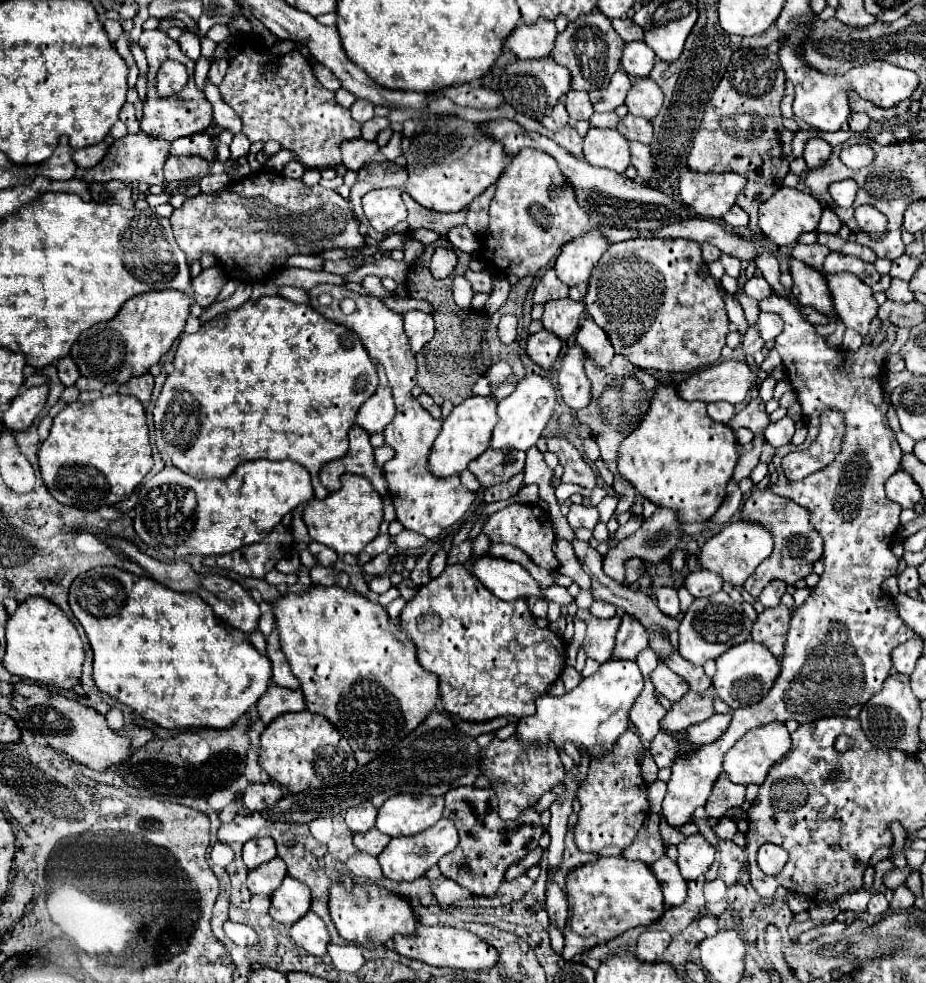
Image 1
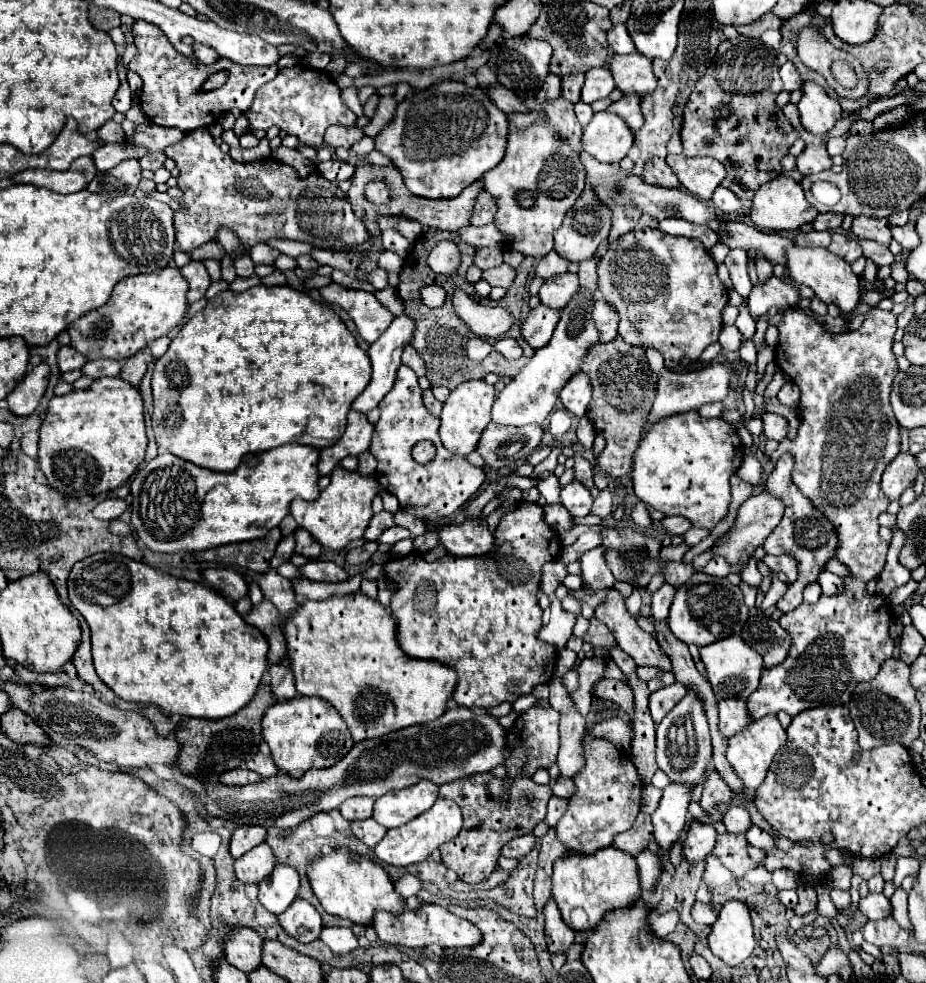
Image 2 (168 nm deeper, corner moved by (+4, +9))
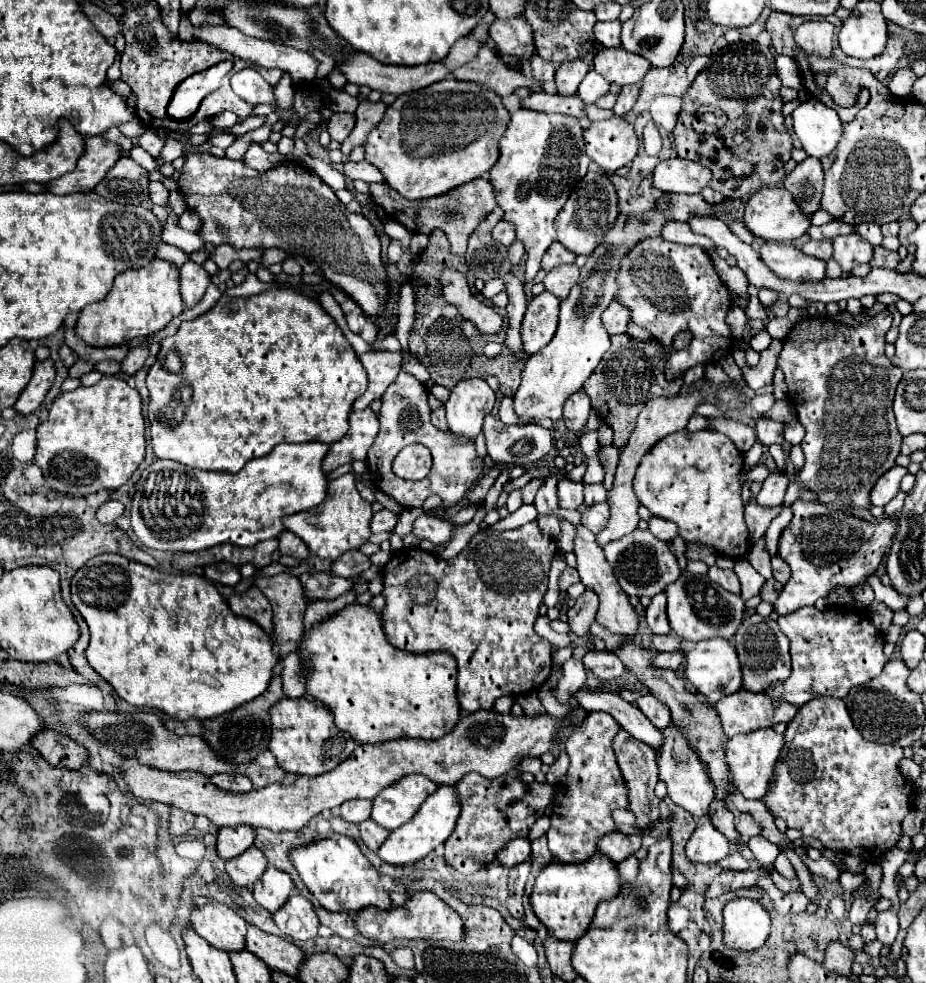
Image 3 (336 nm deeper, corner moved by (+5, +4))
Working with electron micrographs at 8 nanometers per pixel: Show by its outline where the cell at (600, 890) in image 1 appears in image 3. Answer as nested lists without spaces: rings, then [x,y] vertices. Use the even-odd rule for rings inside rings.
[[[596,853],[586,863],[578,865],[560,861],[552,861],[550,865],[546,865],[536,879],[530,903],[538,919],[556,939],[578,941],[588,931],[598,903],[614,899],[620,893],[620,887],[622,881],[620,875],[616,875],[616,865],[612,863],[612,859],[604,859],[604,855]]]

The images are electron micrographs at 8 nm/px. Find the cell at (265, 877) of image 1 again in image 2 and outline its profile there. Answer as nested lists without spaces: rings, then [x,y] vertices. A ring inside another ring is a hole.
[[[263,842],[235,860],[235,874],[237,874],[237,880],[243,884],[259,884],[263,878],[271,874],[275,864],[277,862],[273,858],[273,852]]]

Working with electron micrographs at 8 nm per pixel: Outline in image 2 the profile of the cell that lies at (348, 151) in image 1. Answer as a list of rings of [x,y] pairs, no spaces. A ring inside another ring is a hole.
[[[329,126],[325,132],[325,144],[331,148],[351,148],[353,142],[363,138],[363,130],[357,126]]]

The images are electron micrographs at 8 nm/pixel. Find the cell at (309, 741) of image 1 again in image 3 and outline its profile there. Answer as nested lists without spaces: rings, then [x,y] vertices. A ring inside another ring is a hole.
[[[282,699],[280,703],[276,703],[276,707],[272,707],[270,717],[272,737],[268,747],[276,755],[278,767],[282,767],[286,773],[308,777],[322,775],[348,759],[348,755],[352,755],[352,751],[356,749],[356,741],[352,739],[352,735],[340,731],[334,725],[332,711],[312,699]]]

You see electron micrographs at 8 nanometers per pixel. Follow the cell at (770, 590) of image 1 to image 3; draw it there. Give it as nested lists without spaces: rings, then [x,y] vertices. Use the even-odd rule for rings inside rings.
[[[774,555],[774,557],[772,557],[772,571],[774,571],[774,579],[776,579],[776,581],[780,581],[782,585],[784,585],[784,583],[788,583],[788,579],[790,579],[790,575],[792,575],[792,571],[790,571],[788,563],[786,563],[784,559],[780,559],[778,555]]]

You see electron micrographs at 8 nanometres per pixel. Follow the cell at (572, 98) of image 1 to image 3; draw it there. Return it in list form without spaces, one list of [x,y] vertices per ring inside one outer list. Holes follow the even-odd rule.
[[[576,59],[576,61],[562,63],[556,69],[556,89],[558,89],[558,93],[564,95],[564,97],[574,95],[578,91],[580,81],[588,73],[588,69],[590,69],[590,65],[584,59]]]

